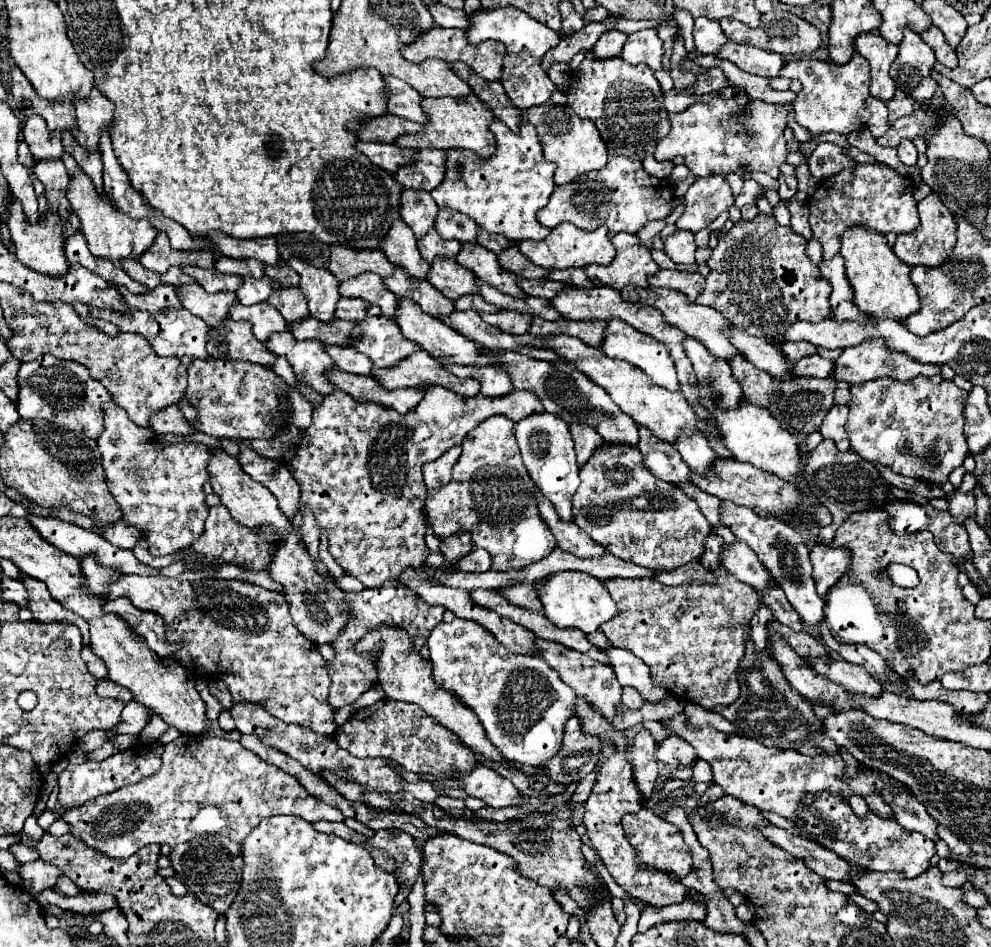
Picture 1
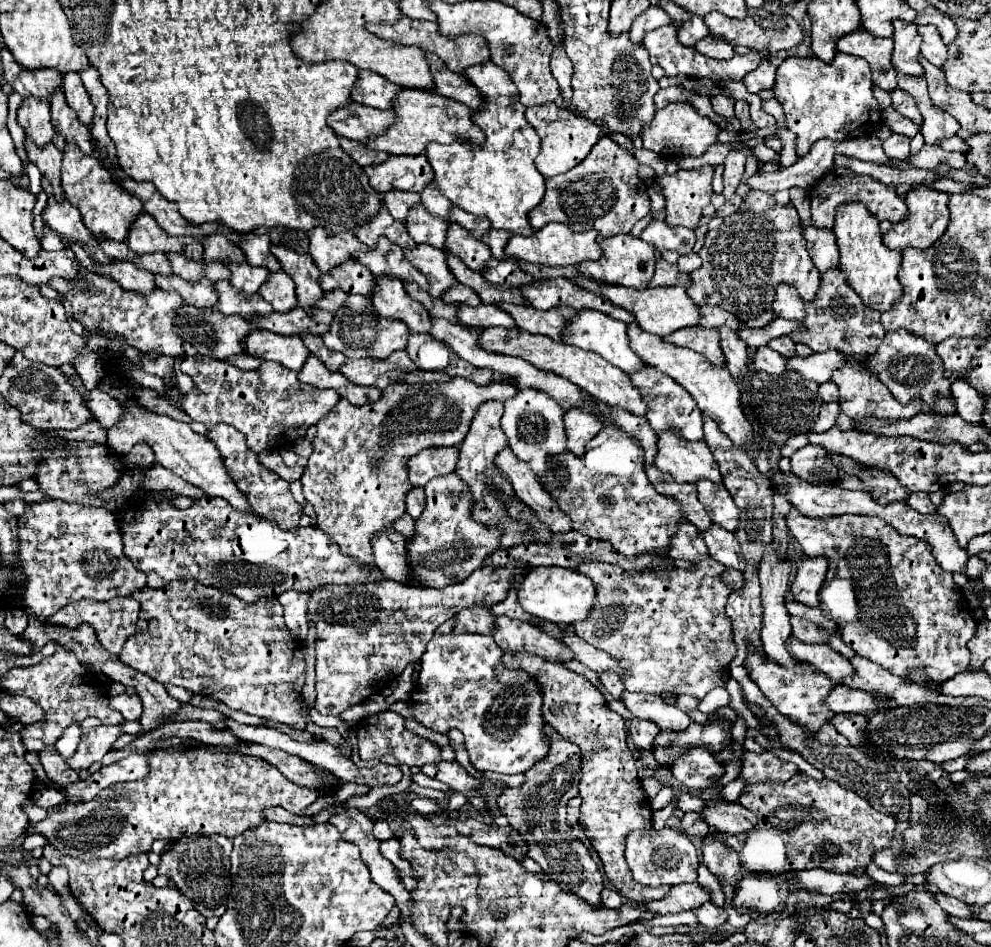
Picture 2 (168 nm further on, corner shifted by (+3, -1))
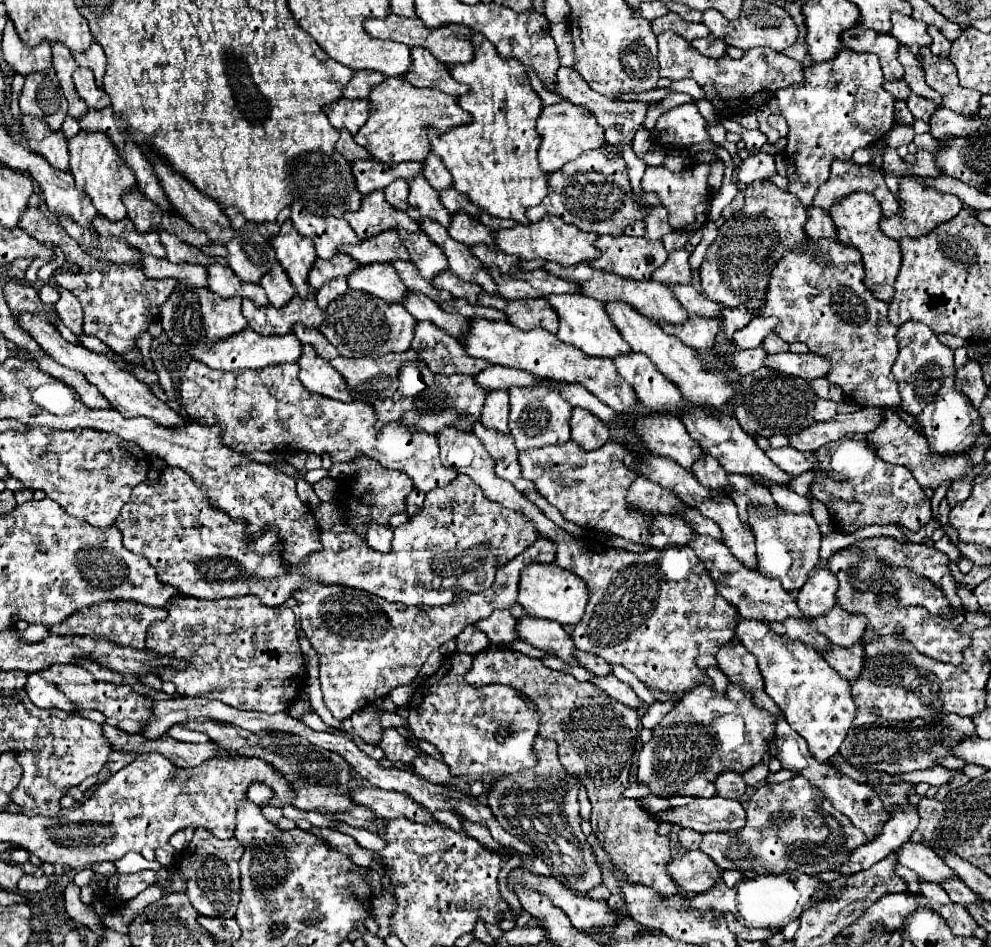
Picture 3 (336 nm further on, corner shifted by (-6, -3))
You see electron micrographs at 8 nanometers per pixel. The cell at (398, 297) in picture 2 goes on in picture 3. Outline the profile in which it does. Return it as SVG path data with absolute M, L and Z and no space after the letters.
M362 265L360 273L348 277L348 285L352 289L360 289L374 297L380 297L388 305L402 303L408 295L408 289L400 281L392 265Z

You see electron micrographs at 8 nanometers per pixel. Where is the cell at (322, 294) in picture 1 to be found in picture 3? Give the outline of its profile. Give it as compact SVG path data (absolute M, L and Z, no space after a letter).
M286 221L280 227L280 233L272 239L272 247L276 251L276 259L288 271L288 277L290 277L292 285L296 287L296 293L302 299L306 299L308 289L310 289L308 275L318 259L312 241L308 241L306 237L300 237L300 233L296 233L294 225L290 221Z

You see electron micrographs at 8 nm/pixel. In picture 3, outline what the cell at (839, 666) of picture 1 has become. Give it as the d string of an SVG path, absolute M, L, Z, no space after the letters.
M788 617L788 621L780 621L780 623L770 625L770 627L772 627L774 633L780 633L780 635L784 635L784 637L790 639L790 641L800 641L800 643L816 649L818 653L824 653L824 651L830 649L830 641L828 641L824 635L816 633L816 631L814 631L808 623L804 623L804 621L792 621L792 619Z

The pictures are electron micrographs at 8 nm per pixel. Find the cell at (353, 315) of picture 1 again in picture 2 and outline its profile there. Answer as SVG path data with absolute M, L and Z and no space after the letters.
M327 291L323 295L323 299L319 299L319 309L325 309L325 311L337 311L339 307L343 307L347 299L347 293L345 291Z

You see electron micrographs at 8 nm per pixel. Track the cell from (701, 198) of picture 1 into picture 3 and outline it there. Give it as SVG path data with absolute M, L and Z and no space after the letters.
M698 163L698 165L690 165L688 169L680 171L680 173L672 173L666 167L658 165L658 167L646 167L646 173L642 177L642 187L644 191L654 191L658 195L658 199L662 201L662 205L668 209L670 213L670 225L676 231L698 231L704 227L704 223L708 221L708 179L710 173L710 165L708 163Z

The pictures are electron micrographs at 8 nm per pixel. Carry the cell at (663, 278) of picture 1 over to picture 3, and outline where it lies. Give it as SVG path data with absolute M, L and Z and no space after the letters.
M686 249L672 251L668 255L668 261L660 269L656 269L656 273L652 273L652 279L666 285L688 285L692 277L688 257L690 253Z

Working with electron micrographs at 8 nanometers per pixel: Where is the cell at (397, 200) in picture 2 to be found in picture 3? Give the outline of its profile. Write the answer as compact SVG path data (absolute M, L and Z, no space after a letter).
M394 181L392 185L388 185L388 191L386 193L386 199L392 207L400 209L400 211L408 211L408 183L406 181Z

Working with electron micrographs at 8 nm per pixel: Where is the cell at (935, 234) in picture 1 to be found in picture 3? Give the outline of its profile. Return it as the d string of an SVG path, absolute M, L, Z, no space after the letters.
M904 175L900 181L900 193L898 197L904 201L904 211L900 211L896 217L884 217L880 221L880 229L886 237L900 241L902 237L924 237L928 235L934 227L950 221L956 217L956 213L964 207L956 195L948 193L936 193L934 189L928 189L920 185L918 181L912 181L910 175Z

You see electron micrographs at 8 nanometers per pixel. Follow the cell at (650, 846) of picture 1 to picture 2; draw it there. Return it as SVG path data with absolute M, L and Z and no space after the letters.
M663 827L661 831L655 831L655 829L633 831L627 837L625 859L629 863L629 869L633 871L633 879L643 885L659 887L659 885L679 885L679 883L697 881L697 867L699 867L697 849L687 835L671 827Z

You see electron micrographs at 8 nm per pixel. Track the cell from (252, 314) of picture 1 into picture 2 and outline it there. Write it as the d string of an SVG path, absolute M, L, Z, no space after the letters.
M219 281L219 283L213 283L213 285L215 285L215 291L219 295L215 309L219 309L223 315L245 317L245 315L251 315L251 313L269 315L273 311L273 307L263 297L259 297L257 293L255 295L243 295L229 281Z

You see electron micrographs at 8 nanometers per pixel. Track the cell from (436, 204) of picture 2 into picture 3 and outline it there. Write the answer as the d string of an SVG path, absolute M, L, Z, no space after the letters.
M428 155L424 159L424 163L428 165L428 169L424 171L424 177L428 179L428 183L432 185L434 191L442 193L444 189L450 189L452 187L452 175L448 173L448 169L444 169L444 165L440 165L440 159L438 157Z

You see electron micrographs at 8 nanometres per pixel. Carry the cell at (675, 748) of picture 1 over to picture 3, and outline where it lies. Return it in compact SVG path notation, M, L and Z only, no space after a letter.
M722 771L718 773L716 781L716 795L718 797L730 797L730 799L740 799L746 793L746 783L736 771Z

